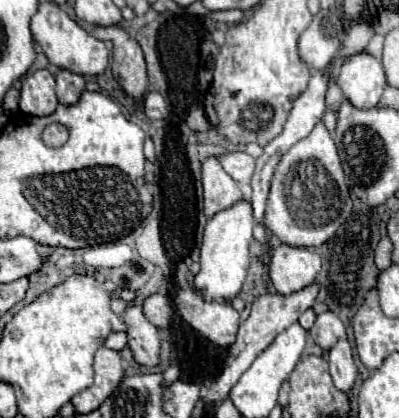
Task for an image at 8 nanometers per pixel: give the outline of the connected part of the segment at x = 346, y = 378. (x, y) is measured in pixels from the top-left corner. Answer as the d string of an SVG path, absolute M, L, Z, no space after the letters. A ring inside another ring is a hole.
M347 339L337 341L329 349L329 371L337 389L349 391L353 387L355 377L357 377L357 367L355 367L351 345Z

